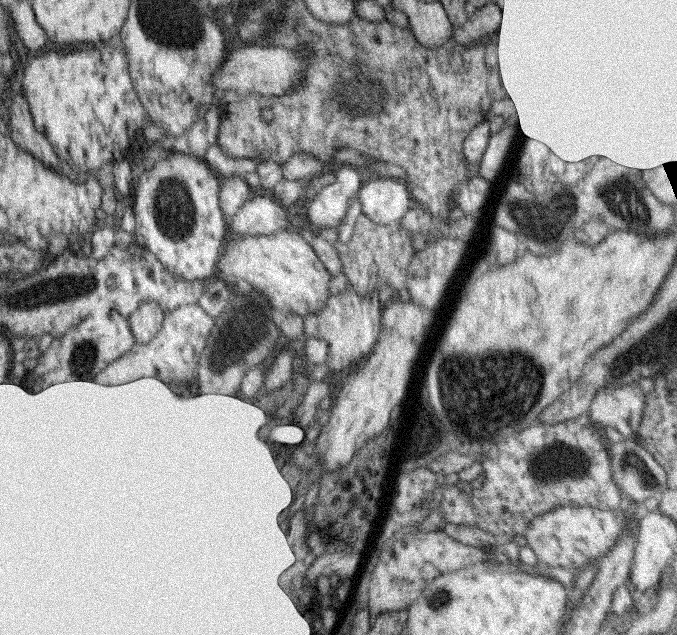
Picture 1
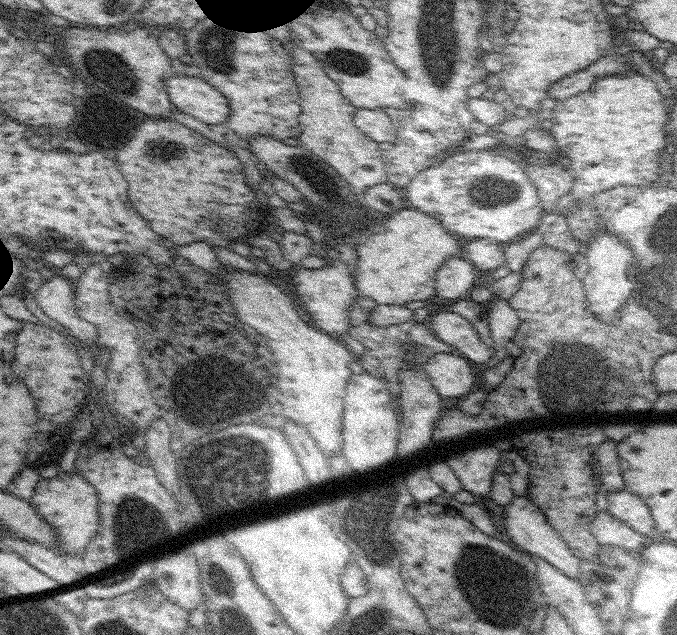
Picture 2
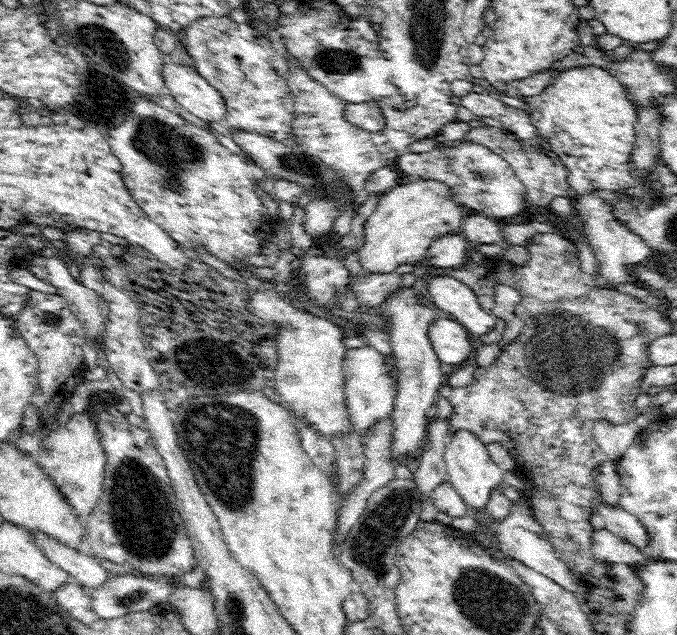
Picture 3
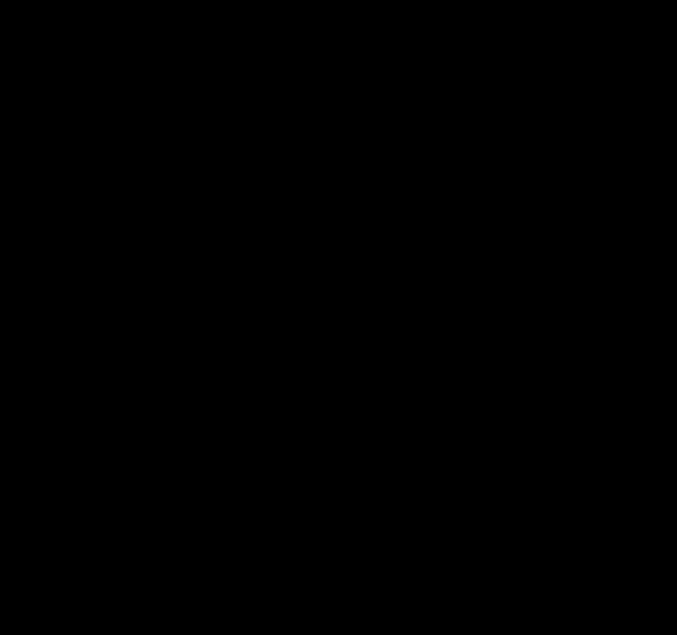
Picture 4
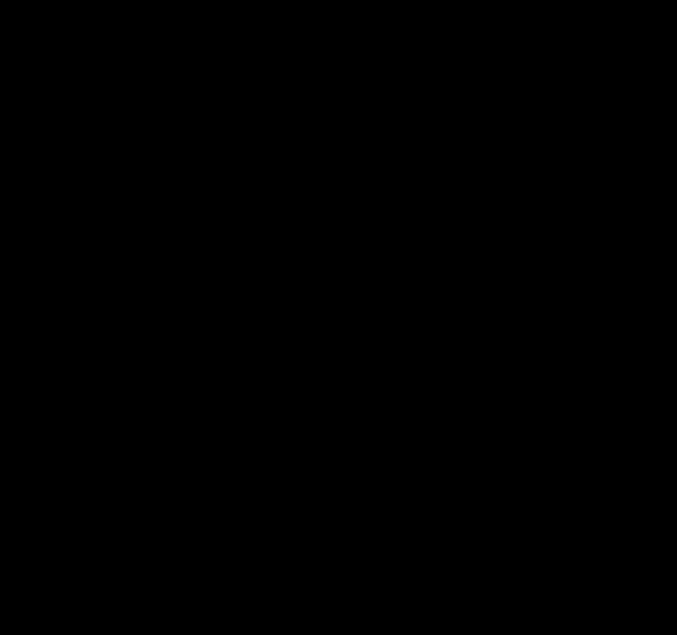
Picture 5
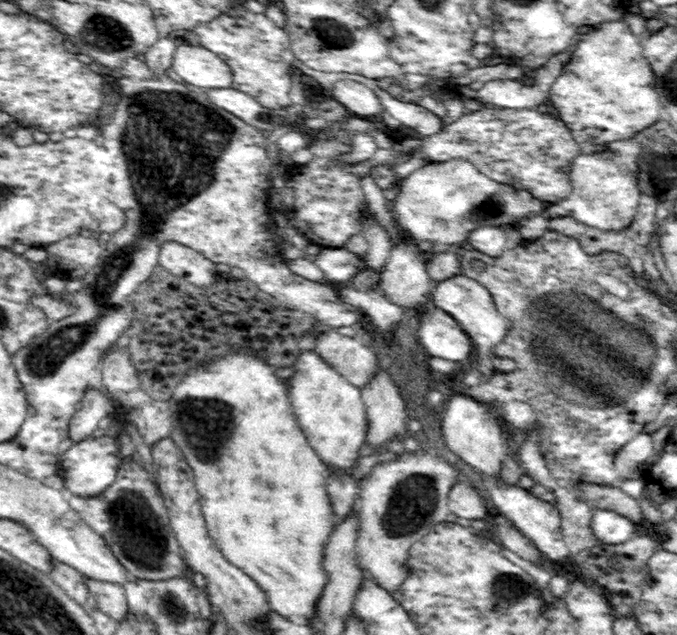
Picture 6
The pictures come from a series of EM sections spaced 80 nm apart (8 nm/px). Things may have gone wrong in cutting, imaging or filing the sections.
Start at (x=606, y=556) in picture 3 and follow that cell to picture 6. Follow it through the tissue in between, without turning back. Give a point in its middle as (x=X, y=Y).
(x=611, y=528)

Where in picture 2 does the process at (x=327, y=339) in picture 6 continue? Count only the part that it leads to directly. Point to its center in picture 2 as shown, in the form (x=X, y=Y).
(x=371, y=425)

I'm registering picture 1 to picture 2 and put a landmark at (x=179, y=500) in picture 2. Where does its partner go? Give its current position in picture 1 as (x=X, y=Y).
(x=508, y=439)

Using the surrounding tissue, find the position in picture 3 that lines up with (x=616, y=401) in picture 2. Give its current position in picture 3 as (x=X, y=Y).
(x=597, y=377)

